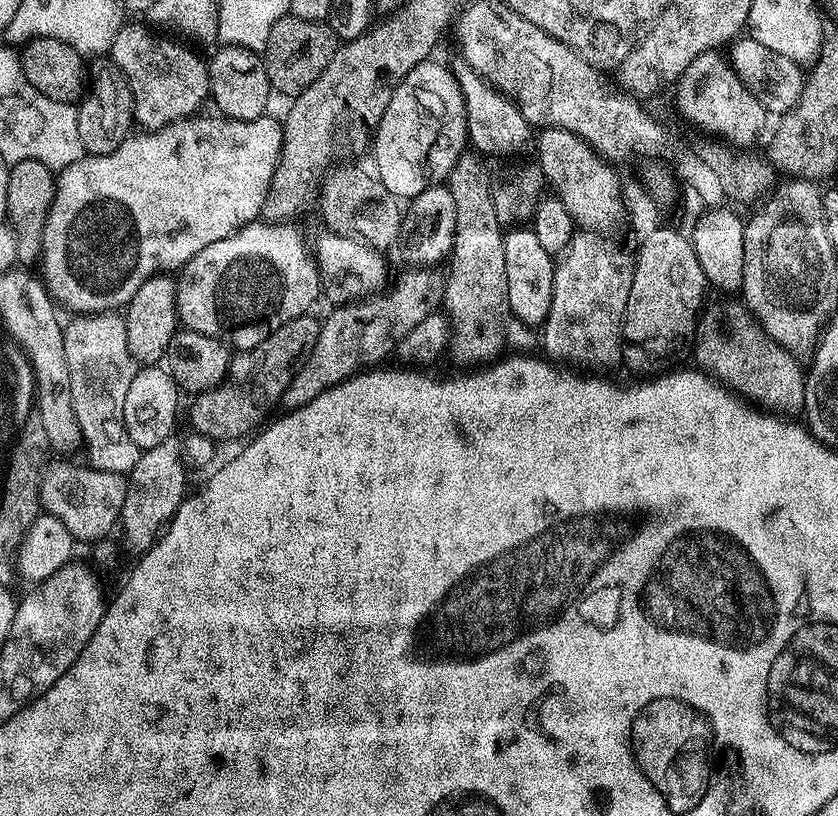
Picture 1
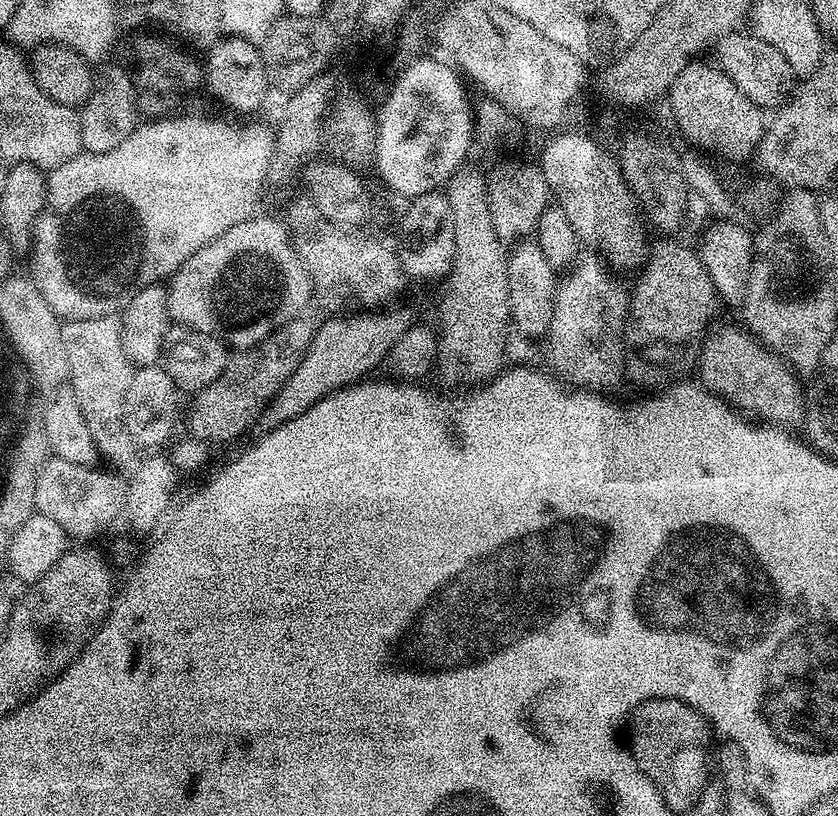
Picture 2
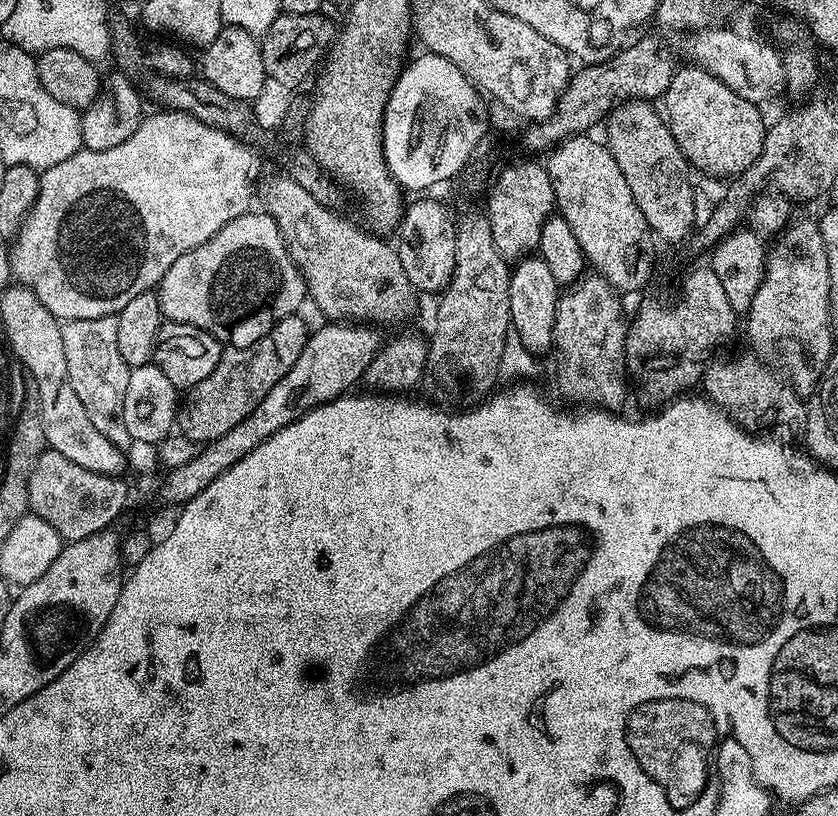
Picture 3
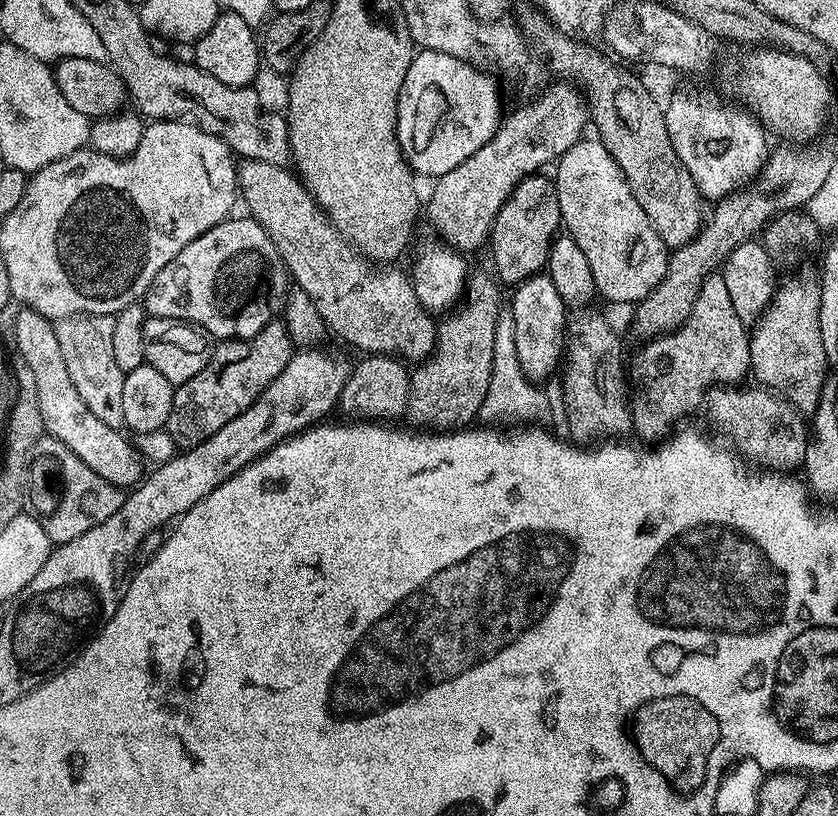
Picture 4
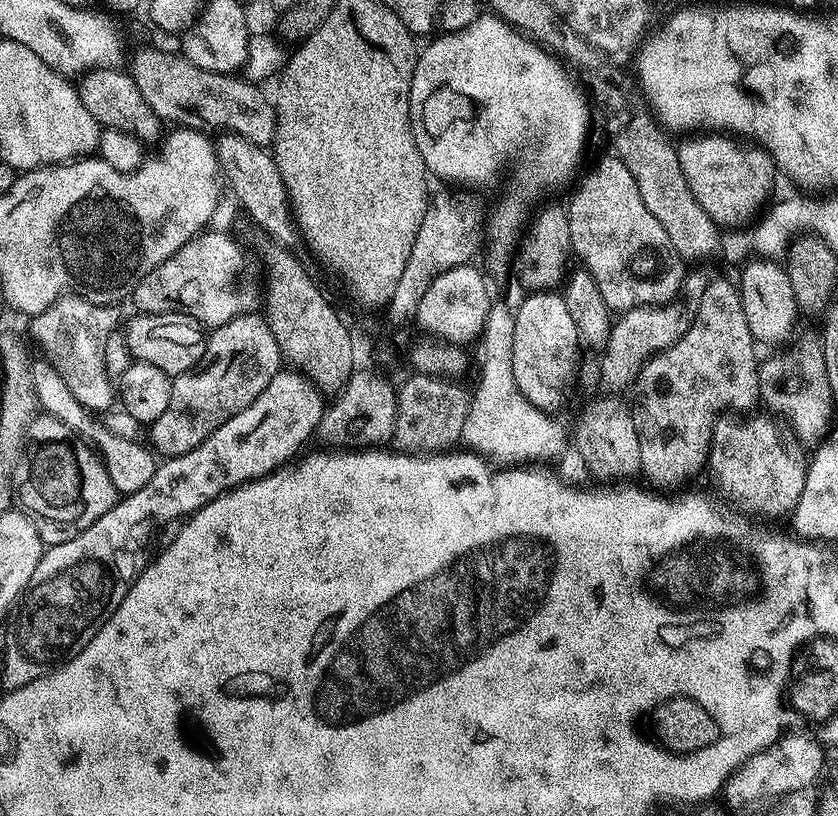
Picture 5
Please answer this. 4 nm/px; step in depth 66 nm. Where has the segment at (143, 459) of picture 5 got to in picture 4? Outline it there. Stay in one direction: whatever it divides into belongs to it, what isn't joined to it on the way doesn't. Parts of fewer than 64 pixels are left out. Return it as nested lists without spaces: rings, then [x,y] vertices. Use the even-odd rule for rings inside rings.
[[[21,307],[19,311],[20,313],[18,311],[15,313],[10,335],[16,339],[15,355],[24,359],[27,365],[40,371],[35,382],[39,389],[40,408],[47,435],[53,436],[55,440],[61,440],[67,448],[74,450],[74,454],[78,454],[78,458],[82,458],[82,462],[86,462],[86,466],[90,466],[90,470],[94,470],[94,474],[98,474],[98,478],[106,478],[106,482],[110,482],[121,490],[135,488],[146,475],[145,461],[135,443],[131,439],[127,440],[121,429],[106,426],[106,422],[102,422],[96,415],[90,414],[86,402],[82,402],[78,390],[74,390],[74,382],[70,382],[70,374],[66,374],[66,361],[62,359],[62,350],[58,347],[58,336],[53,321],[47,320],[32,308]]]

